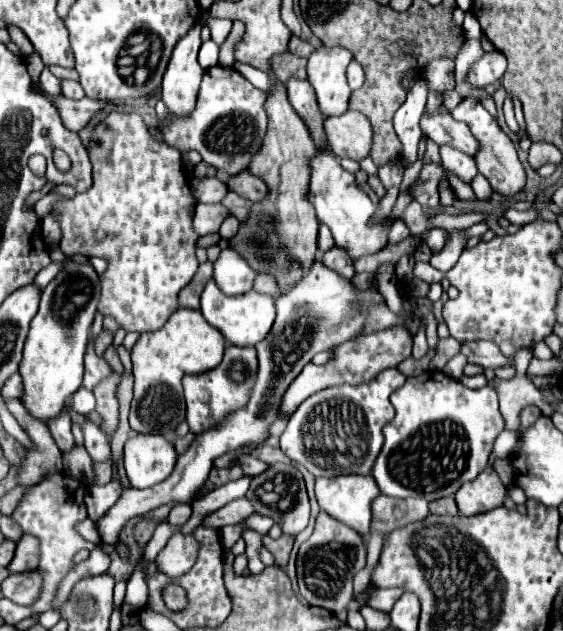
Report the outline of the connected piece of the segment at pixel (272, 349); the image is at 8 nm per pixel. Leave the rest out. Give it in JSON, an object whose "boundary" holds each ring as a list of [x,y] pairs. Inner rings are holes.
{"boundary":[[[316,261],[310,267],[310,271],[288,293],[276,299],[276,321],[272,325],[272,331],[266,335],[264,341],[256,345],[258,373],[248,403],[242,409],[228,413],[220,425],[214,425],[208,431],[200,433],[192,441],[188,451],[178,457],[176,469],[164,483],[148,489],[124,491],[122,497],[116,501],[116,505],[96,523],[100,539],[112,545],[118,539],[118,533],[122,531],[128,519],[142,517],[164,503],[186,503],[186,505],[194,503],[208,481],[208,473],[216,457],[264,443],[270,435],[272,423],[280,417],[282,397],[284,391],[290,387],[292,379],[300,375],[304,365],[310,363],[316,353],[358,337],[366,321],[364,307],[380,299],[382,299],[380,293],[372,293],[372,291],[358,293],[350,281],[342,279],[338,273],[326,269],[320,261]]]}

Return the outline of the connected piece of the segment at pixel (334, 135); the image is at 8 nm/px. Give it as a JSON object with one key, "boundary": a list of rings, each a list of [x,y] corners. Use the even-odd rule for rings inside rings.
{"boundary":[[[346,111],[344,115],[340,117],[326,117],[324,119],[324,131],[326,131],[326,137],[328,137],[328,145],[332,149],[332,153],[338,157],[338,159],[354,159],[354,161],[360,161],[362,157],[366,157],[370,153],[370,145],[372,145],[372,127],[368,123],[368,119],[362,115],[362,113],[356,113],[356,111]]]}

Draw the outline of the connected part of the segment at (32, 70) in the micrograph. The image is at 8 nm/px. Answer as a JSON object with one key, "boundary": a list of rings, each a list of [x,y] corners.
{"boundary":[[[32,53],[32,55],[26,59],[26,65],[28,65],[28,73],[30,73],[32,81],[34,81],[34,89],[36,89],[38,93],[42,93],[48,101],[52,101],[52,97],[50,97],[50,95],[46,95],[46,93],[40,89],[40,85],[38,85],[38,77],[40,77],[40,73],[42,73],[42,69],[44,69],[44,63],[42,63],[40,55]]]}

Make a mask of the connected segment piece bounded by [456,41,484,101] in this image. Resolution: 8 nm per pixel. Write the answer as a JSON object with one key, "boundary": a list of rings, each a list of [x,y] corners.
{"boundary":[[[466,41],[466,43],[460,47],[458,55],[456,55],[456,89],[458,89],[464,97],[472,97],[472,99],[476,99],[476,101],[482,99],[484,89],[470,89],[470,87],[464,83],[464,77],[466,77],[468,67],[470,67],[482,53],[484,53],[484,49],[482,49],[480,41]]]}

